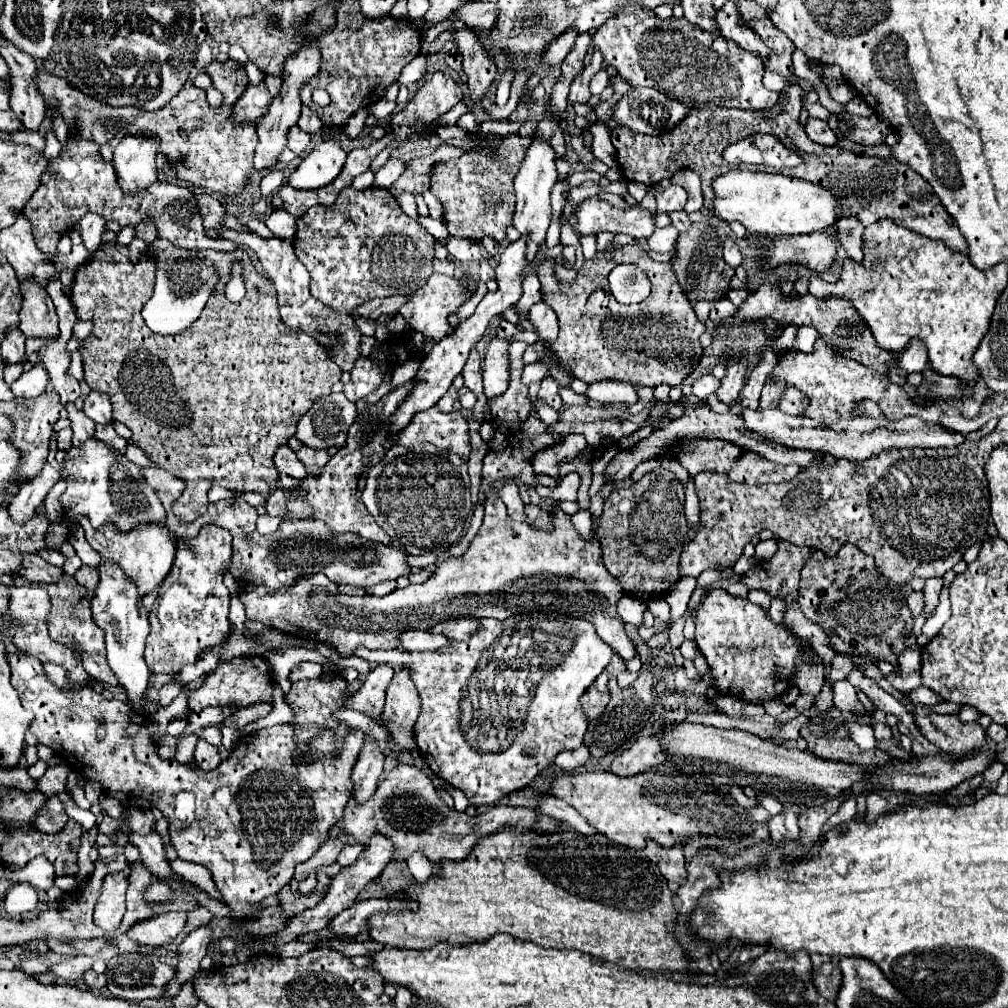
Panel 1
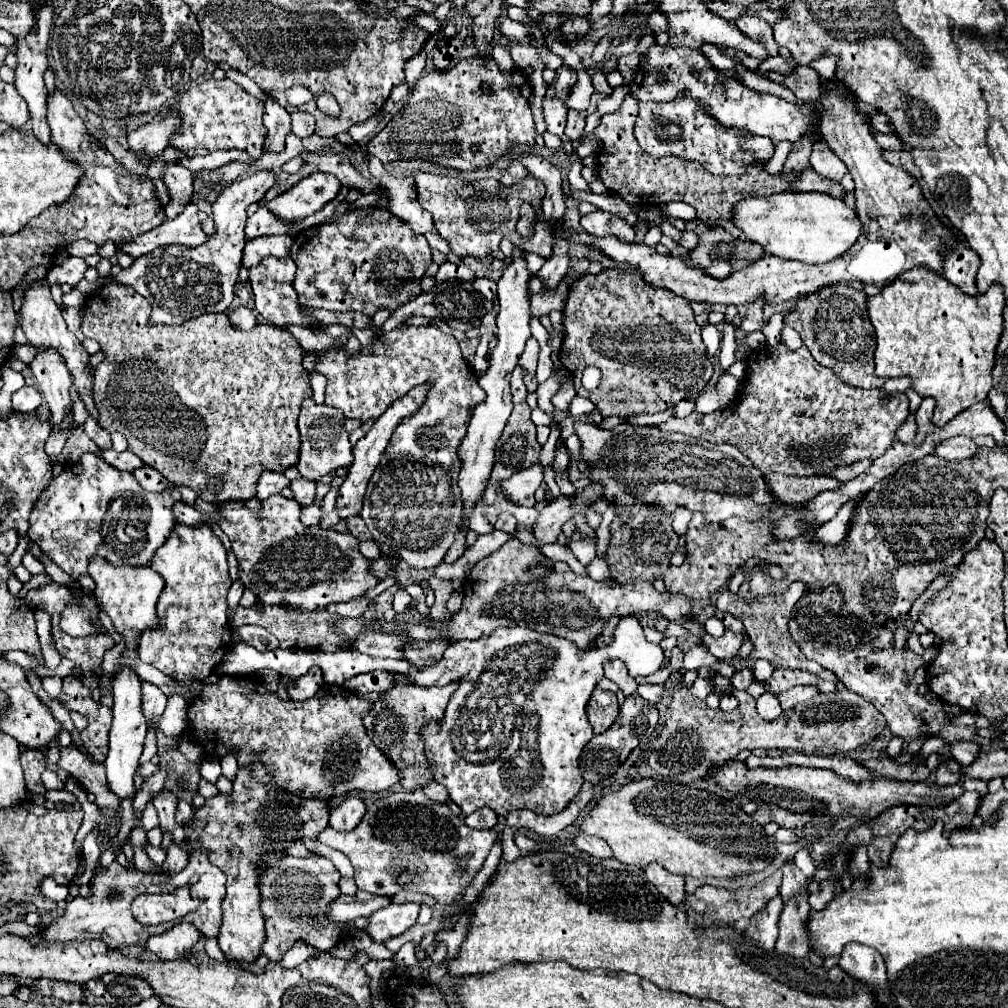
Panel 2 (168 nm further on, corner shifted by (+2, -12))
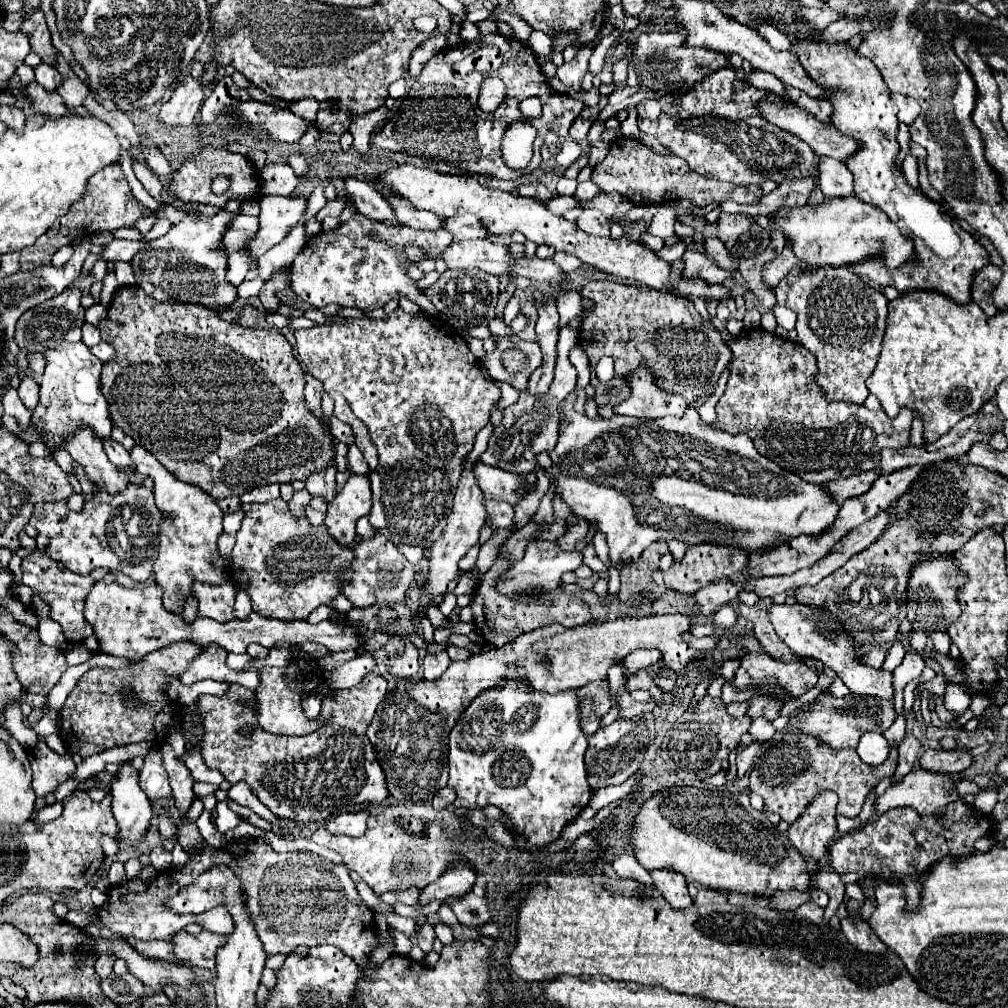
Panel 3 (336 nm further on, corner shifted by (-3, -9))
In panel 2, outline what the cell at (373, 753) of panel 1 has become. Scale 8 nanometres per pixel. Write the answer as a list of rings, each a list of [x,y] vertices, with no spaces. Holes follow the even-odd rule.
[[[351,796],[351,798],[345,798],[333,812],[331,812],[331,820],[329,820],[329,826],[335,828],[335,830],[353,830],[363,814],[365,814],[365,802],[357,796]]]

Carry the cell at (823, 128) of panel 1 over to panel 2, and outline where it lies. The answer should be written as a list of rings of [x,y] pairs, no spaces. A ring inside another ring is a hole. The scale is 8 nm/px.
[[[823,140],[813,144],[811,166],[817,174],[821,174],[825,178],[831,178],[835,182],[839,182],[843,178],[843,174],[847,172],[847,166],[843,164],[843,160],[839,160],[839,156]]]

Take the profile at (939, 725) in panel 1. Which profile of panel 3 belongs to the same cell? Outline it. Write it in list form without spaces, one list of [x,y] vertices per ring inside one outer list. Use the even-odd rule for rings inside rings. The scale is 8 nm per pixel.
[[[800,603],[794,605],[772,605],[768,611],[768,617],[774,625],[776,635],[794,651],[794,655],[802,659],[816,659],[830,667],[852,693],[860,695],[876,695],[892,701],[892,673],[884,669],[870,669],[856,657],[856,647],[848,641],[848,635],[842,633],[842,625],[836,617],[830,613],[824,613],[822,609],[812,609]]]

